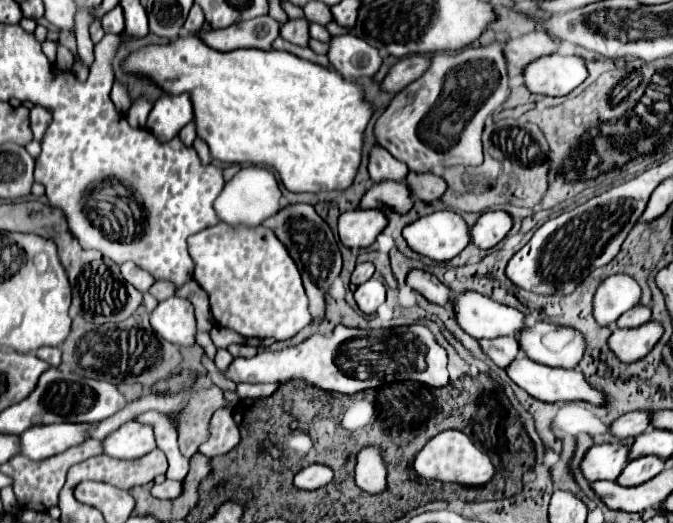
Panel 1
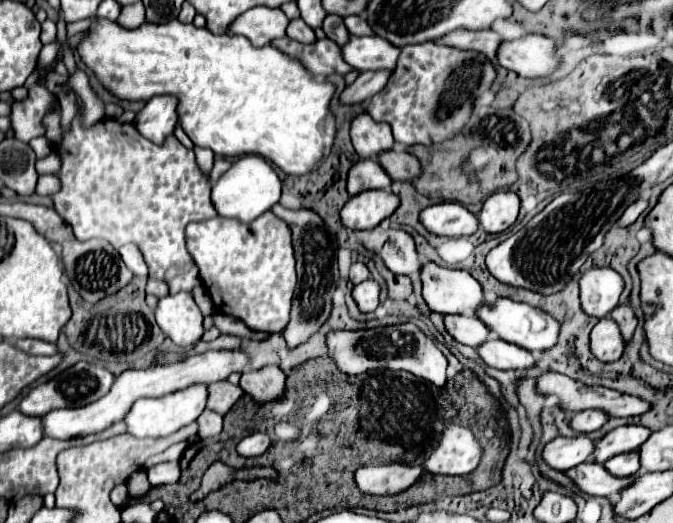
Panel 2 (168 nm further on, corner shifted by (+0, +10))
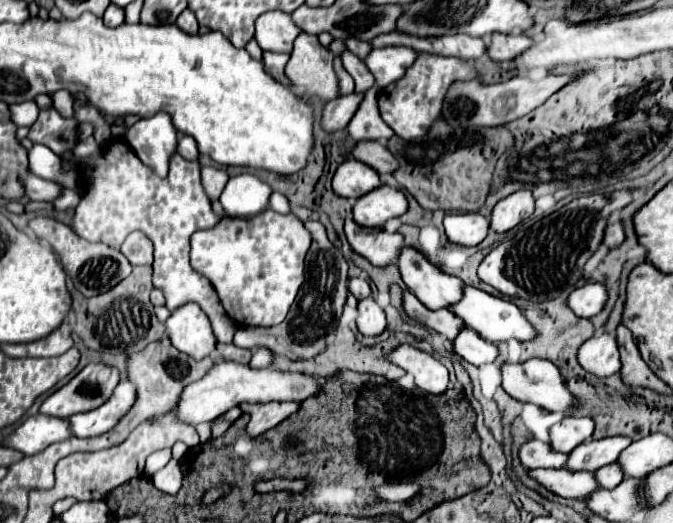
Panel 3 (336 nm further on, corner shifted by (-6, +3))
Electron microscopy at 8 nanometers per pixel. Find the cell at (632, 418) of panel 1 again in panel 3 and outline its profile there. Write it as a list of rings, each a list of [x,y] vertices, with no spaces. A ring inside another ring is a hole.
[[[564,417],[556,425],[550,427],[550,447],[560,453],[570,453],[580,443],[588,441],[594,433],[594,421],[590,417]]]

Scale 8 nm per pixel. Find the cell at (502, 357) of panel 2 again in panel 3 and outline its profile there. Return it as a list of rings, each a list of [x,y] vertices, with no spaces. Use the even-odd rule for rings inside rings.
[[[466,329],[466,333],[462,333],[462,337],[458,337],[458,341],[454,341],[454,351],[464,361],[468,361],[476,367],[486,365],[486,363],[494,363],[498,359],[498,347],[484,341],[472,329]]]

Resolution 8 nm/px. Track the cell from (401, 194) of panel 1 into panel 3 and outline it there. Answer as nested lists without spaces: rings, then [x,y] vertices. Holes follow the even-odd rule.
[[[356,159],[344,161],[336,169],[334,179],[332,179],[334,193],[340,197],[350,197],[350,199],[358,199],[358,197],[378,189],[380,185],[382,185],[382,181],[380,181],[378,173]]]

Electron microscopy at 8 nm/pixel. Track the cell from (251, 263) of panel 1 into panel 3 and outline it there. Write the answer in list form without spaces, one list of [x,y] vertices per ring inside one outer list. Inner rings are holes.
[[[260,213],[250,219],[224,217],[216,227],[196,231],[190,239],[192,267],[210,279],[230,319],[246,327],[280,325],[304,281],[304,257],[310,233],[292,213]]]

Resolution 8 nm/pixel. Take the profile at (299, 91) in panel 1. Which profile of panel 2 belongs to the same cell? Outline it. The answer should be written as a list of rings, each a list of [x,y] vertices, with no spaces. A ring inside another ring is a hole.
[[[94,16],[92,24],[82,32],[76,50],[98,82],[120,100],[148,102],[154,96],[176,96],[178,124],[182,130],[190,136],[194,146],[210,148],[218,156],[258,154],[274,162],[282,172],[300,176],[316,170],[320,160],[330,154],[336,126],[328,104],[334,96],[334,86],[316,82],[298,60],[272,46],[256,48],[244,36],[214,36],[208,28],[196,28],[180,20],[166,24],[144,22],[134,30],[126,30],[116,22]]]

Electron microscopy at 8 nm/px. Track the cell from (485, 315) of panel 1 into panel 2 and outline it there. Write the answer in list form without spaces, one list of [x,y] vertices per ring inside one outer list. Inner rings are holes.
[[[426,262],[420,268],[422,296],[432,312],[440,314],[476,314],[486,302],[480,284],[466,270],[442,268]]]

